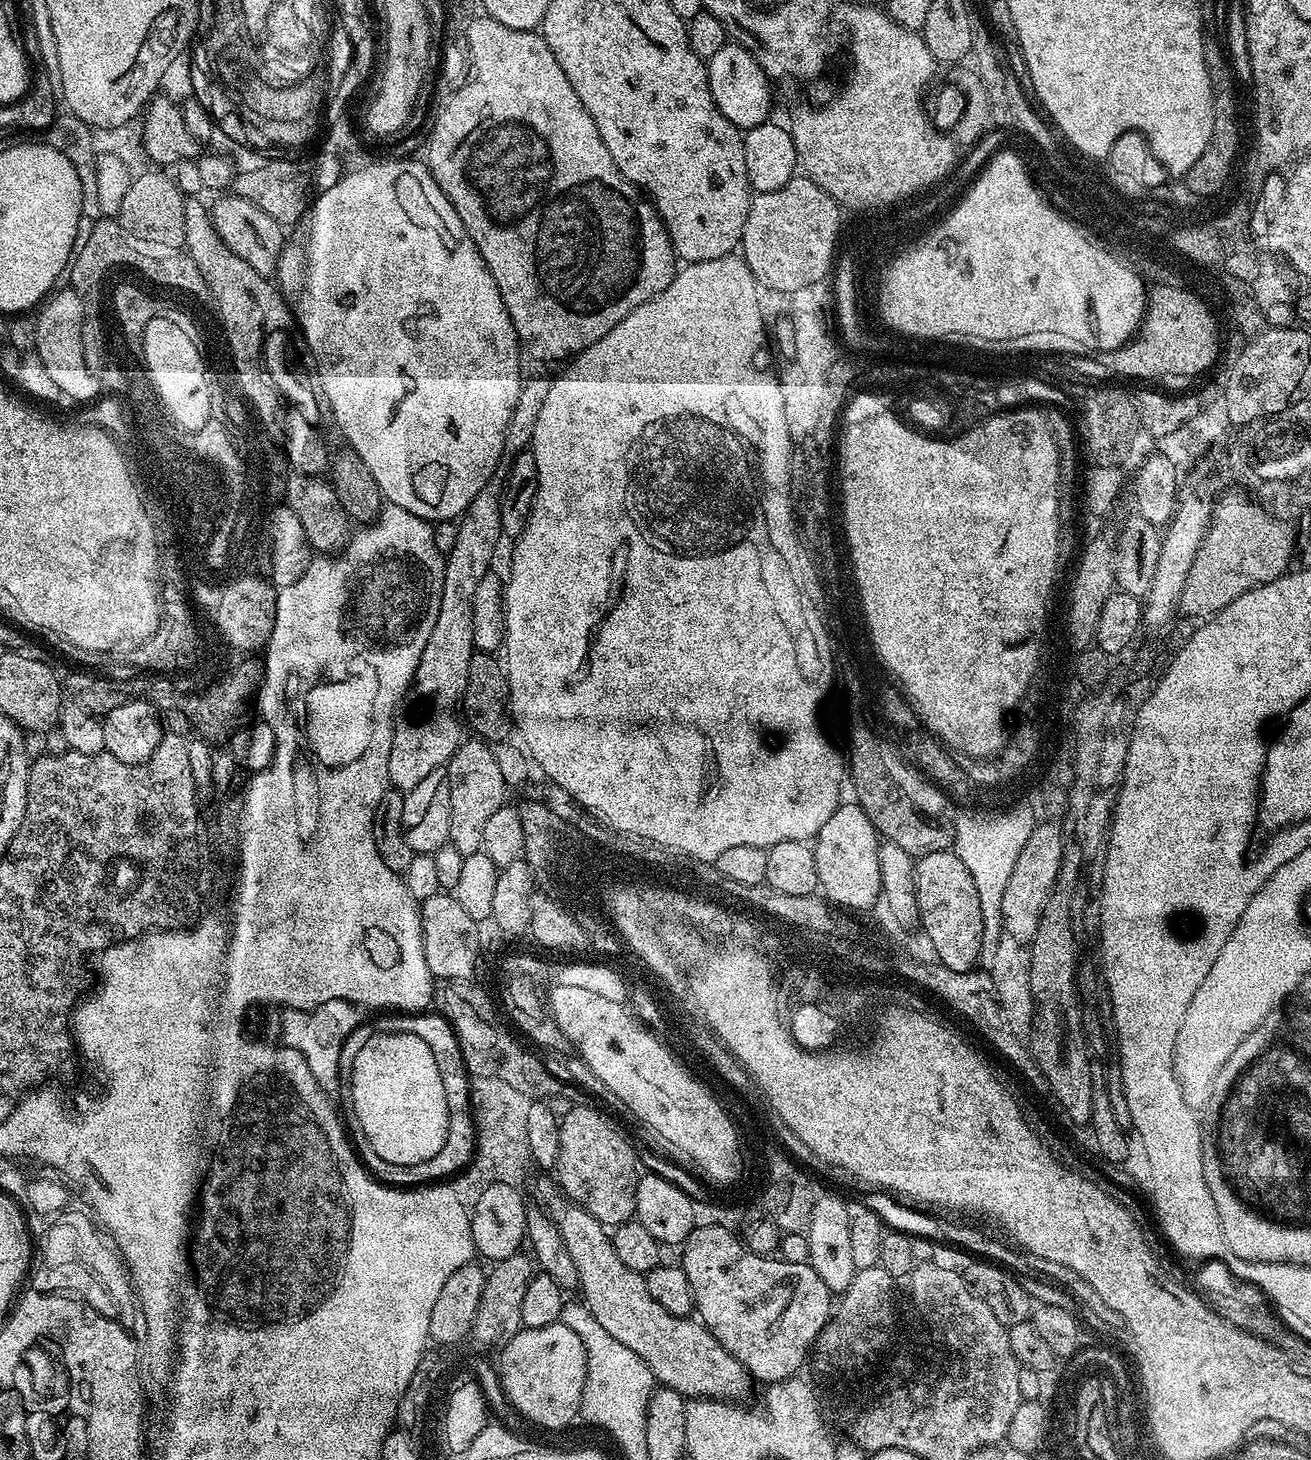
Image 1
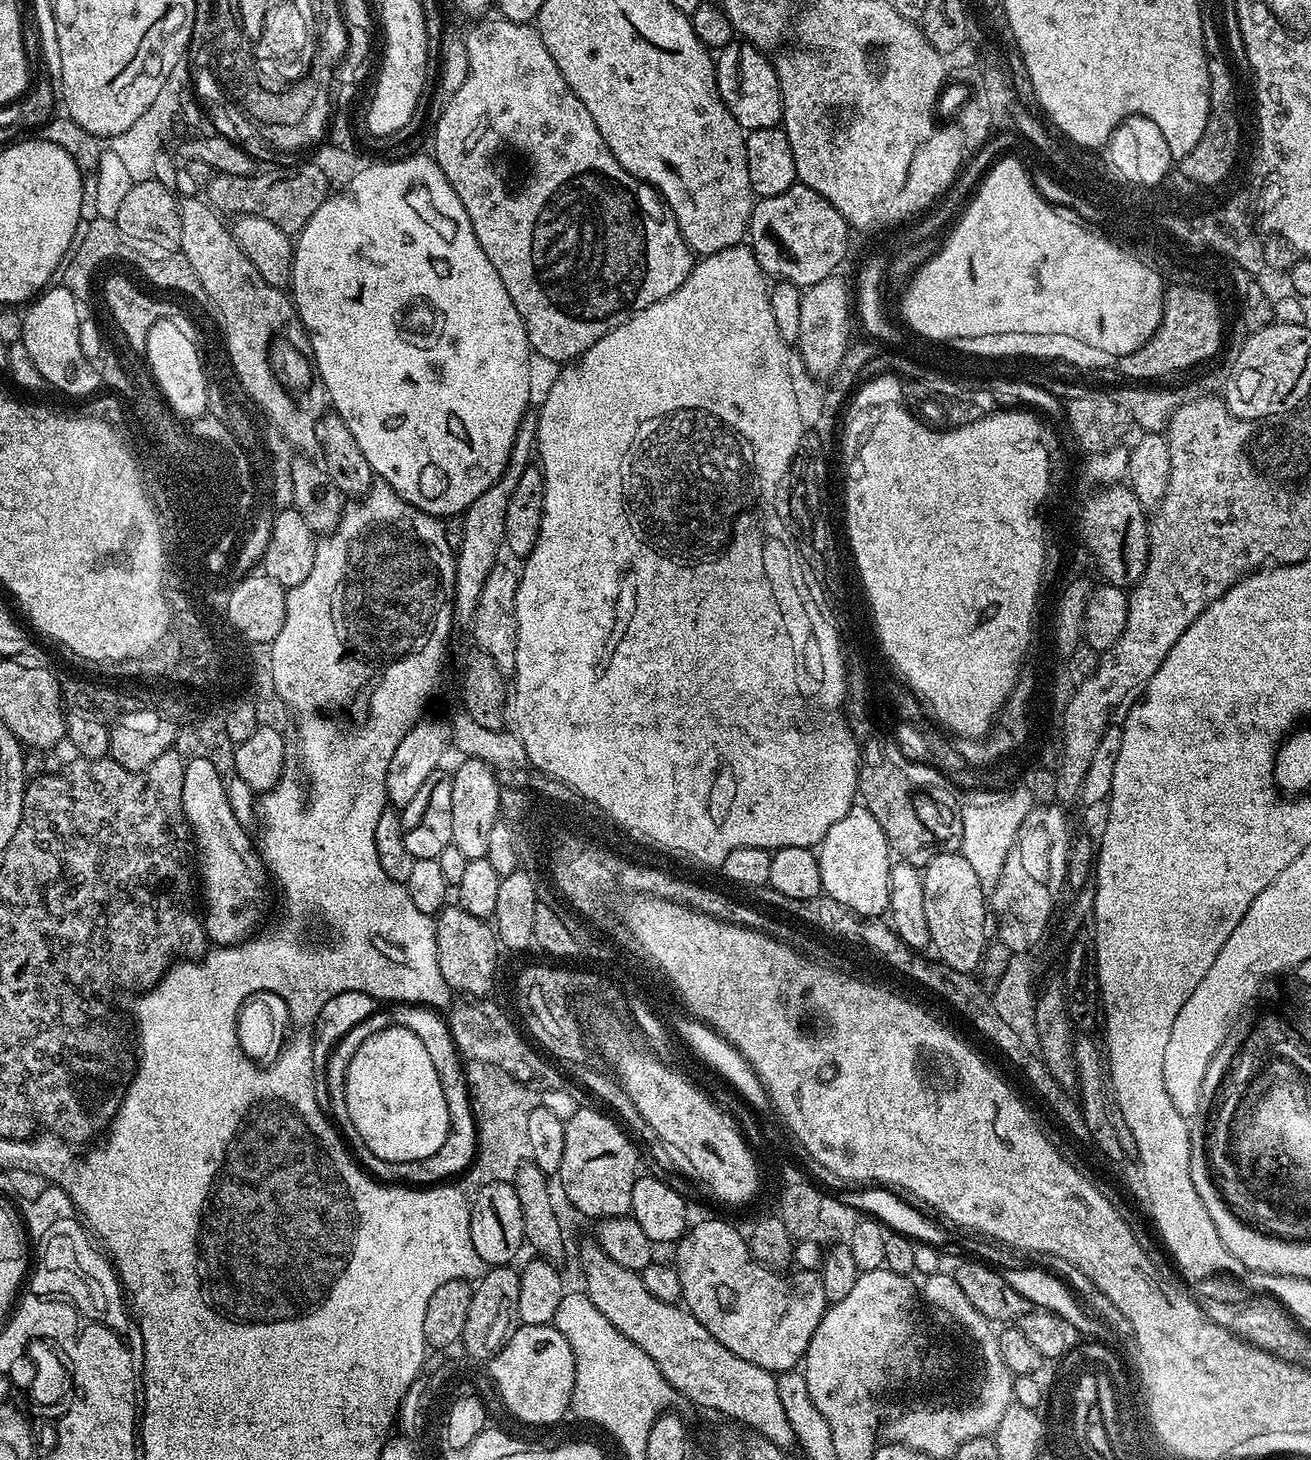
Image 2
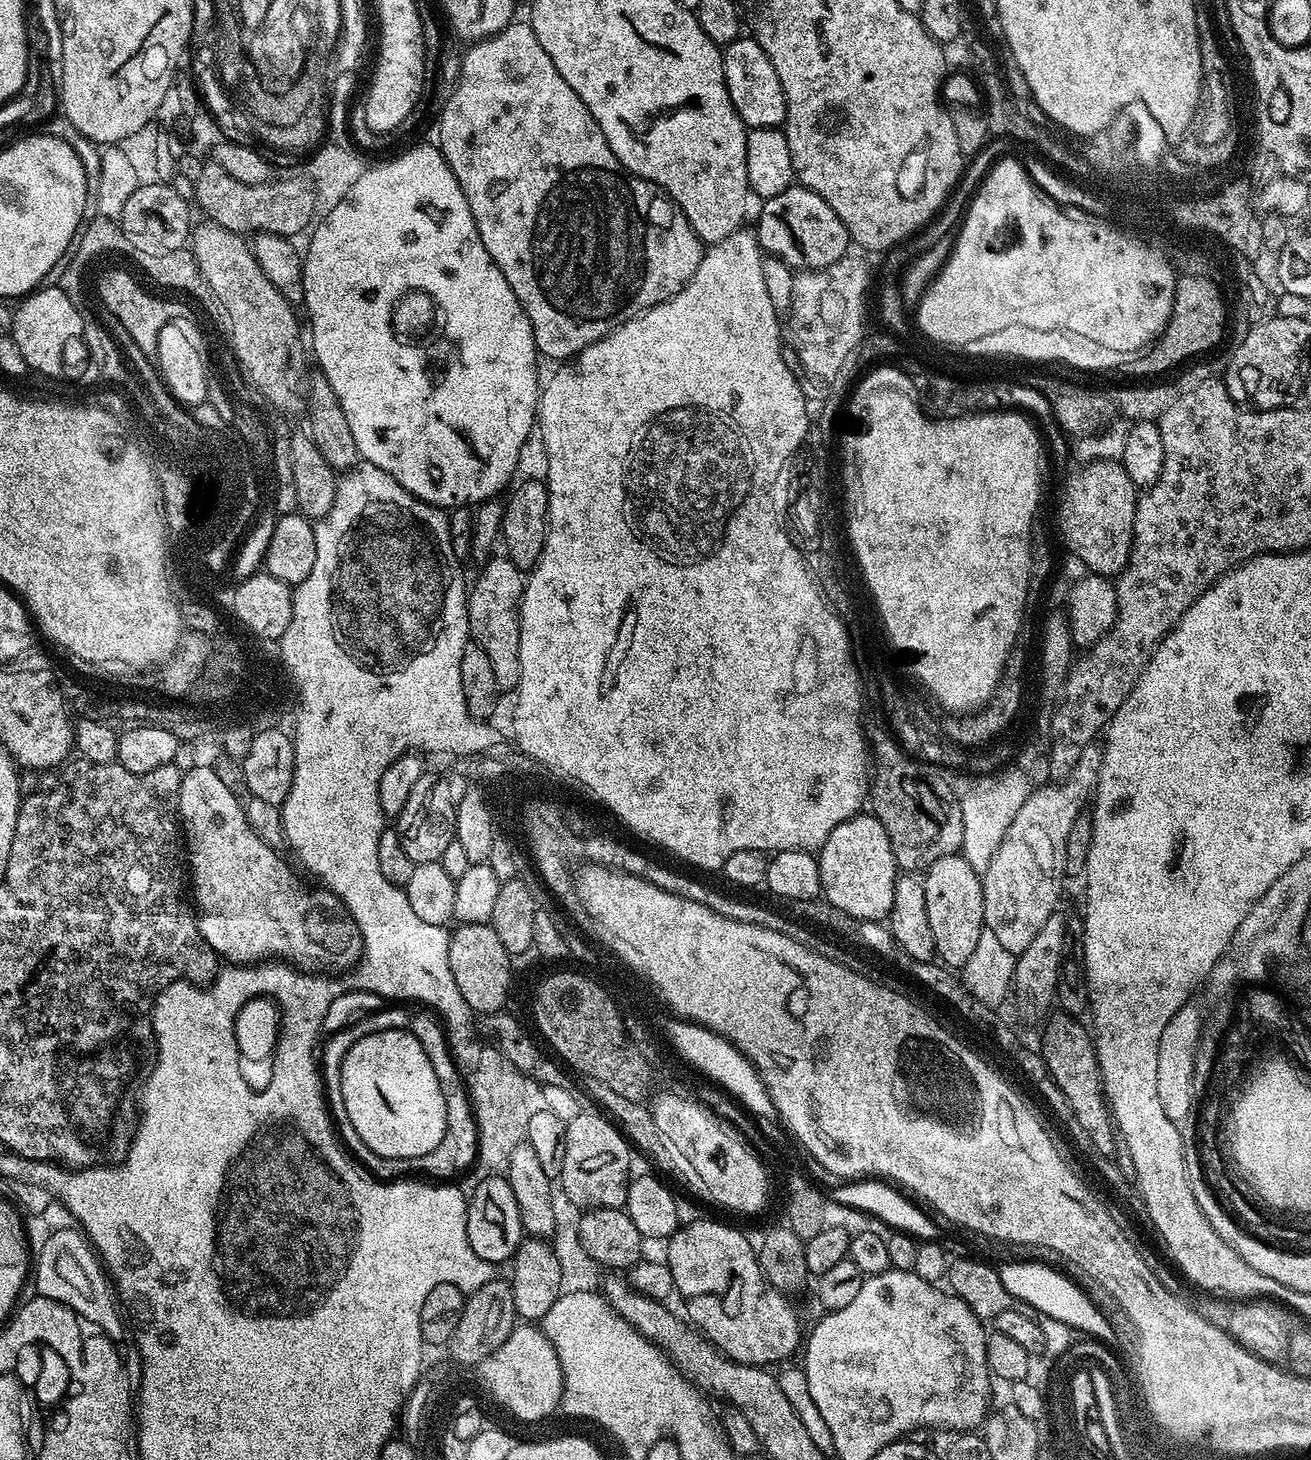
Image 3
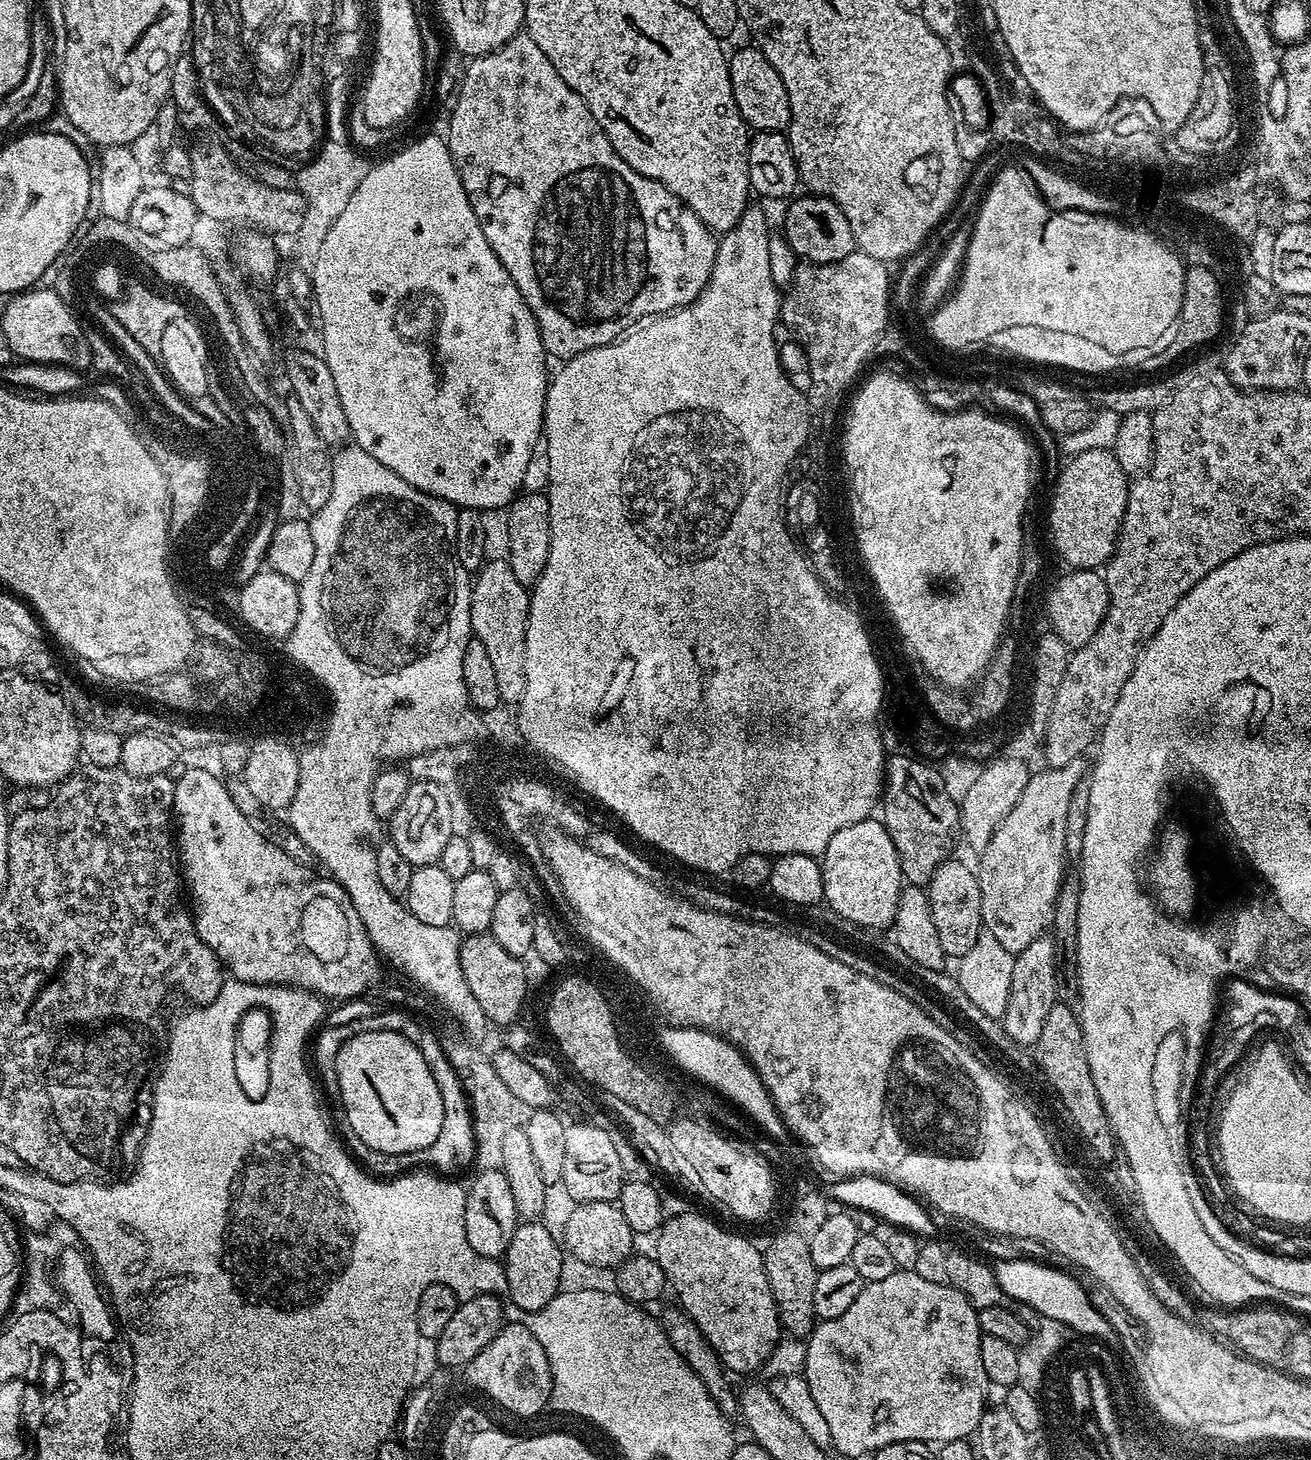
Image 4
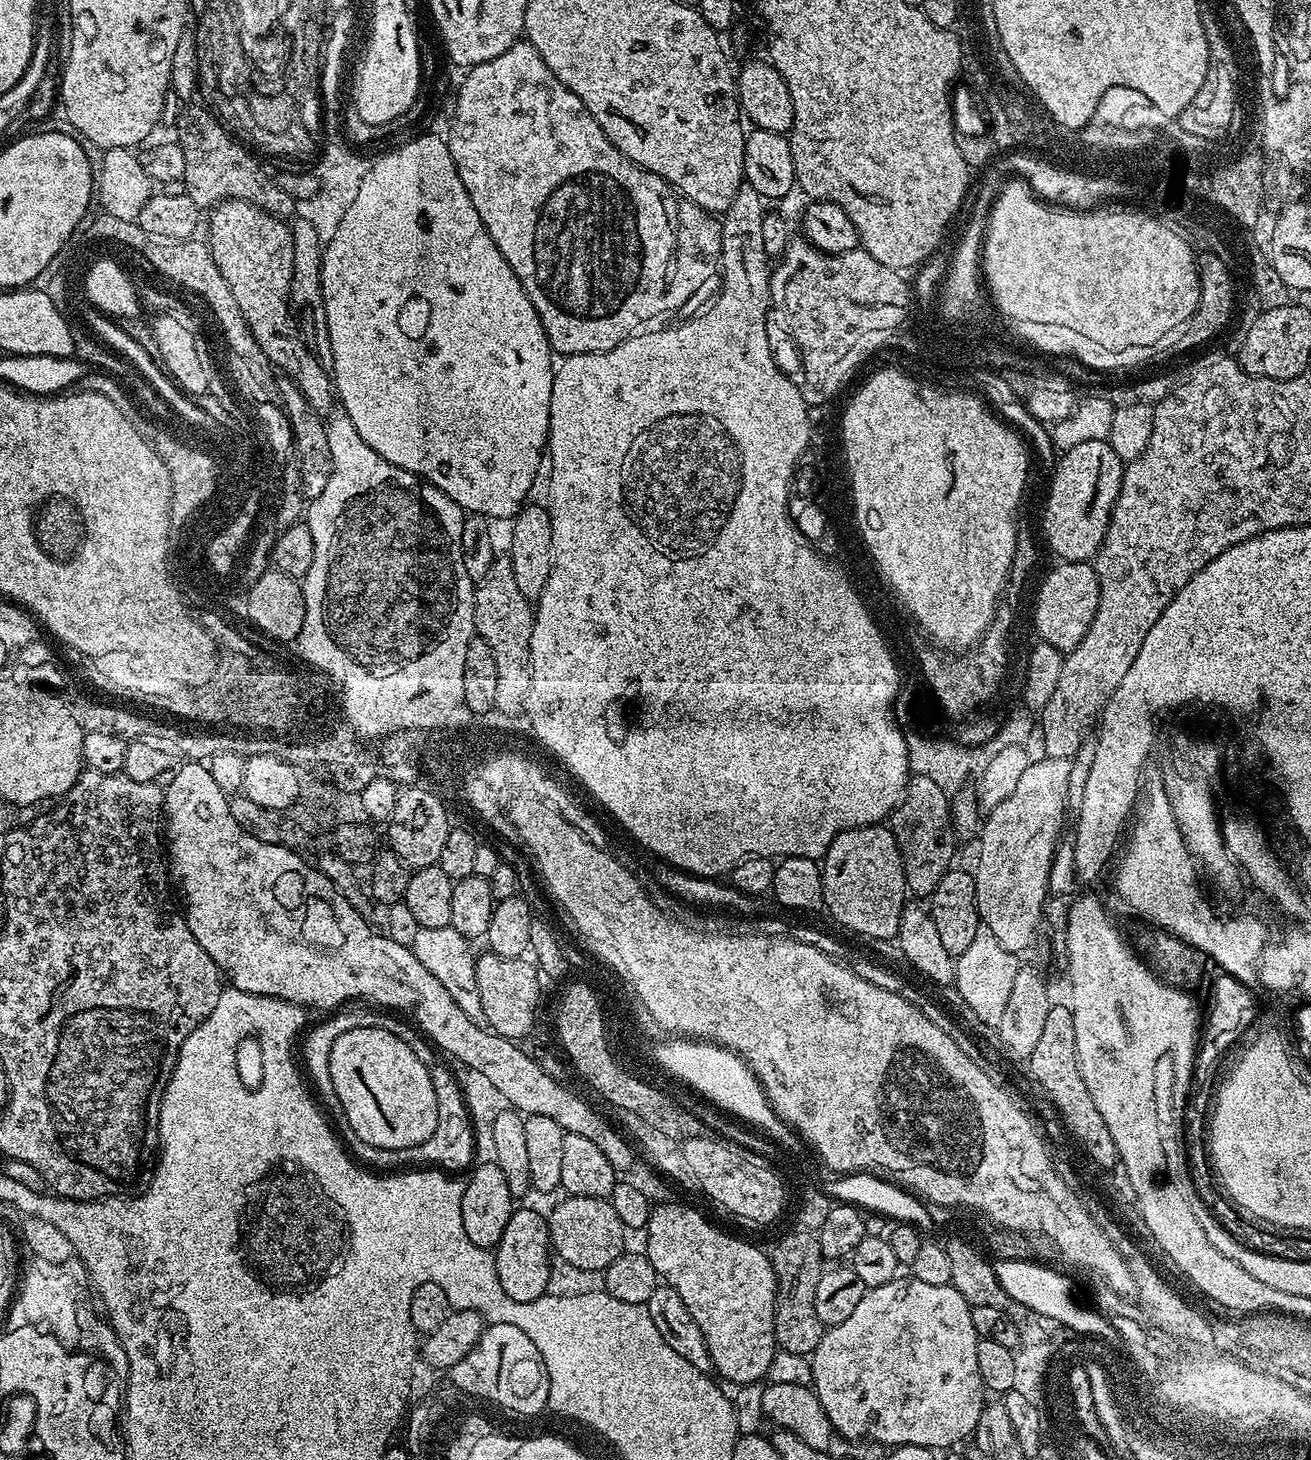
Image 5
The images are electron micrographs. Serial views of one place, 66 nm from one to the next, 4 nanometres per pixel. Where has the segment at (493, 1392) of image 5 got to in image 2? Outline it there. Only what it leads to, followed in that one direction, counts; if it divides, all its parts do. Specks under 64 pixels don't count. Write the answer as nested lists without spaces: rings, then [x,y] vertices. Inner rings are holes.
[[[520,1324],[515,1334],[504,1343],[504,1347],[499,1348],[492,1357],[487,1365],[487,1375],[508,1412],[514,1410],[528,1420],[555,1420],[567,1403],[572,1385],[572,1370],[575,1367],[574,1350],[570,1350],[570,1342],[566,1342],[556,1327],[552,1324]]]

